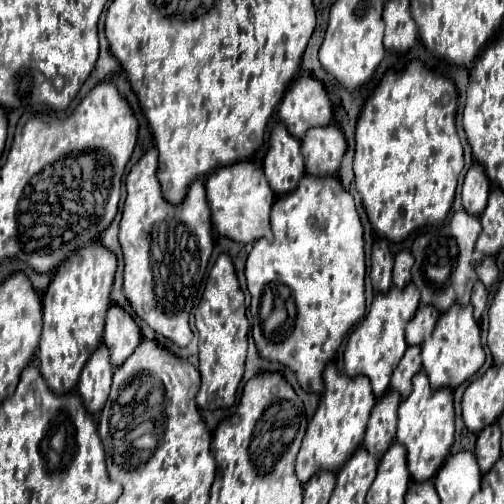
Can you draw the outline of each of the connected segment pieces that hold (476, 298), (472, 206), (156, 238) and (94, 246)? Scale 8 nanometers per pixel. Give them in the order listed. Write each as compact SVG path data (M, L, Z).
M476 283L474 291L472 291L472 307L474 307L474 319L476 321L482 319L486 303L488 303L488 291L486 291L486 287L482 283Z
M474 163L468 169L464 185L462 185L464 211L470 215L476 215L476 217L482 215L486 201L488 201L488 195L490 195L490 181L484 175L484 169L478 163Z
M150 149L126 177L128 191L118 235L124 253L122 291L134 313L144 319L154 333L174 341L178 347L186 347L192 341L190 313L202 297L212 253L210 207L206 201L204 179L192 183L184 203L170 205L162 197L156 163L158 151Z
M96 241L76 251L72 259L66 259L58 267L46 293L42 295L44 329L36 359L40 373L52 393L70 393L76 387L86 361L102 343L114 273L116 257L112 255L112 251L102 247L100 241Z

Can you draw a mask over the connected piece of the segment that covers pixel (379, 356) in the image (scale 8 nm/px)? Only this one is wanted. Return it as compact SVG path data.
M412 283L406 289L390 287L390 291L378 293L374 297L368 315L348 335L348 341L344 347L346 375L348 377L366 375L370 379L372 389L378 399L388 391L392 371L396 369L396 363L400 363L400 359L408 347L404 341L404 333L406 333L408 321L414 317L416 309L418 309L418 301L420 301L420 293L416 291L416 287Z

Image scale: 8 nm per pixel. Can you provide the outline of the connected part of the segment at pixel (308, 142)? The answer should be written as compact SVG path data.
M336 125L314 127L302 139L306 173L314 177L338 175L340 161L346 153L346 139Z

